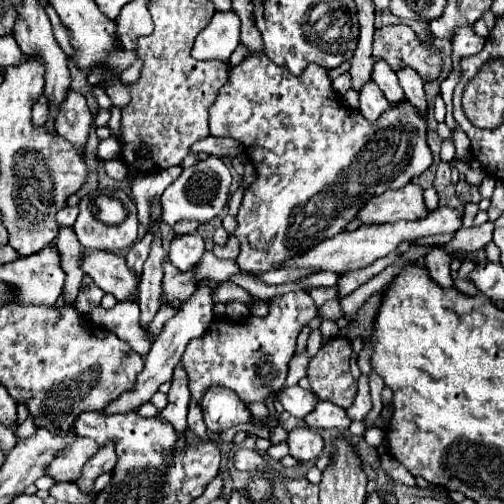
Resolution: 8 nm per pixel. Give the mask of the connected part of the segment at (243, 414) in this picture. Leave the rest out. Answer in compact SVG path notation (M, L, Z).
M209 387L205 399L201 403L203 419L209 431L227 431L237 425L253 425L253 417L249 409L233 395L233 391L225 387Z

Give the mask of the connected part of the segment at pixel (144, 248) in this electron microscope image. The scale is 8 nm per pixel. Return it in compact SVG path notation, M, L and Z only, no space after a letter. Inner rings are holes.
M147 231L147 235L145 235L141 241L137 241L137 243L129 249L129 253L127 253L127 265L129 265L129 269L133 269L139 277L141 277L141 267L143 267L147 255L149 255L149 249L151 249L153 239L153 234Z

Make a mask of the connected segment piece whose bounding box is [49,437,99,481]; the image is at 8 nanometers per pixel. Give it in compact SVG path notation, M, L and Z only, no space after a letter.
M79 437L77 443L73 443L73 447L67 447L65 451L61 451L61 455L57 455L57 459L53 459L53 463L49 465L49 477L57 481L77 481L81 477L85 463L97 451L99 451L97 441Z

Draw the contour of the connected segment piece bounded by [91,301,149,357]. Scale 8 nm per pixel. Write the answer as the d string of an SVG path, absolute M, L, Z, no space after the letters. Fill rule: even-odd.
M117 303L113 309L103 309L101 305L91 311L91 319L113 331L119 339L125 339L139 355L147 355L149 341L143 337L143 331L139 327L139 305L137 303Z

